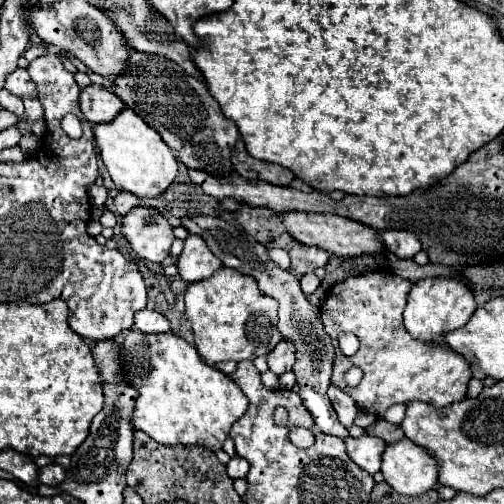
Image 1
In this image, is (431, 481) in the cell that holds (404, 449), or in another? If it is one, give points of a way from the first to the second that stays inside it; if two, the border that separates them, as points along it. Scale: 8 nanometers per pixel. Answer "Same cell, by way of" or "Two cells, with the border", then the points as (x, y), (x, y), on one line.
Same cell, by way of (418, 463), (423, 480)

